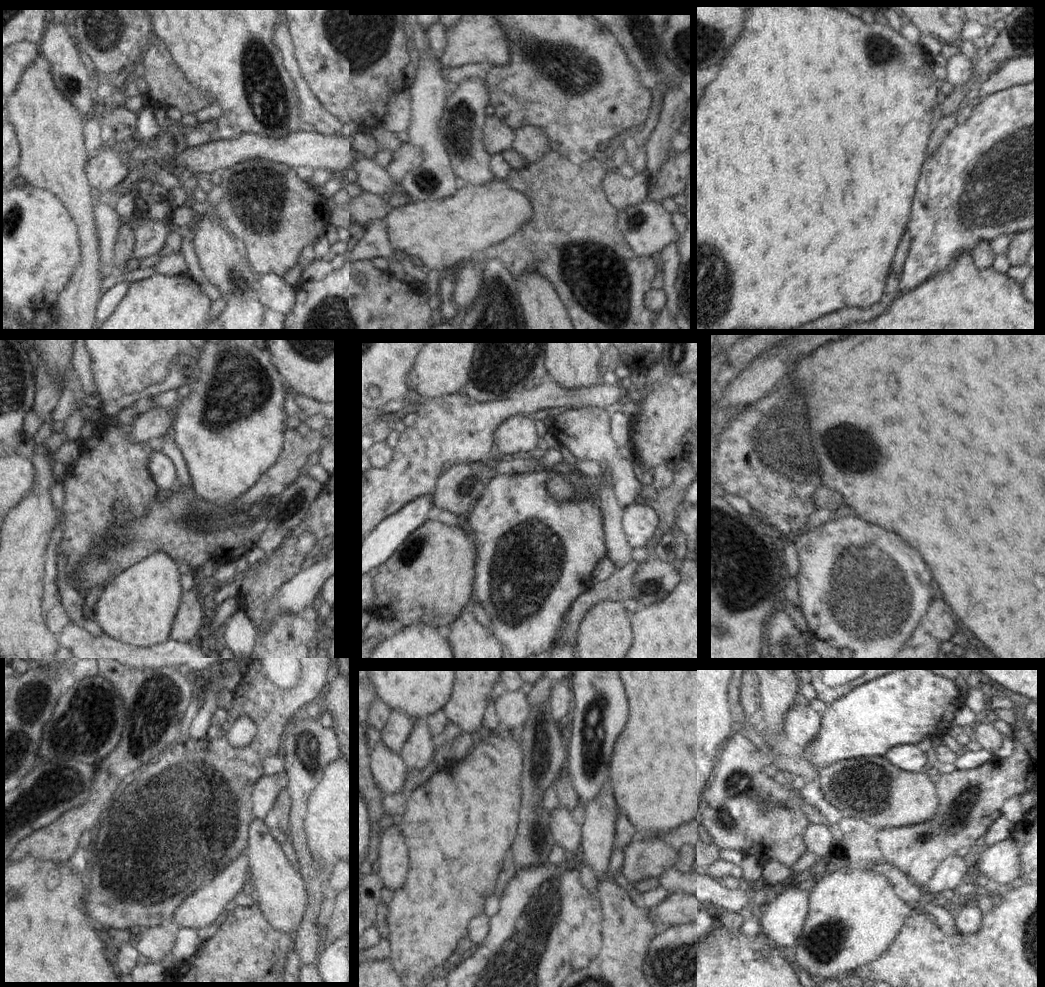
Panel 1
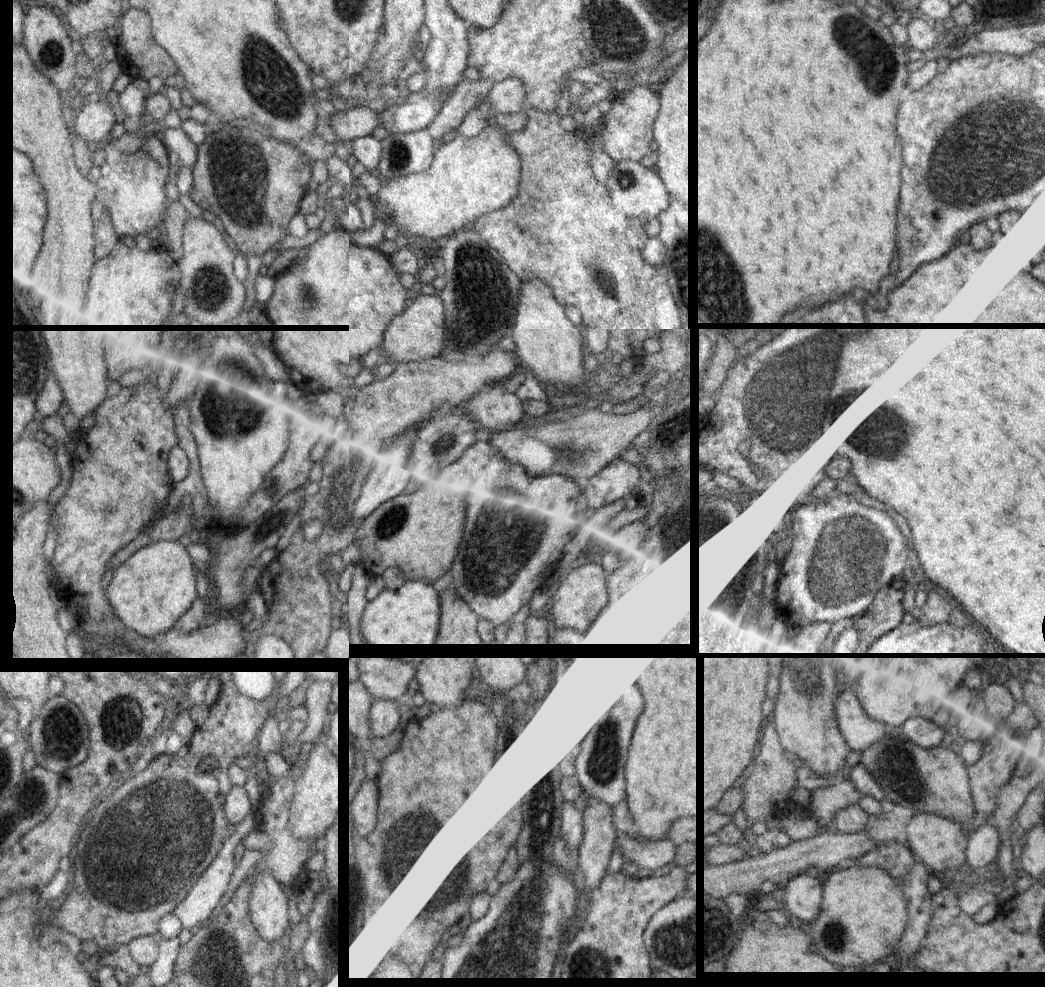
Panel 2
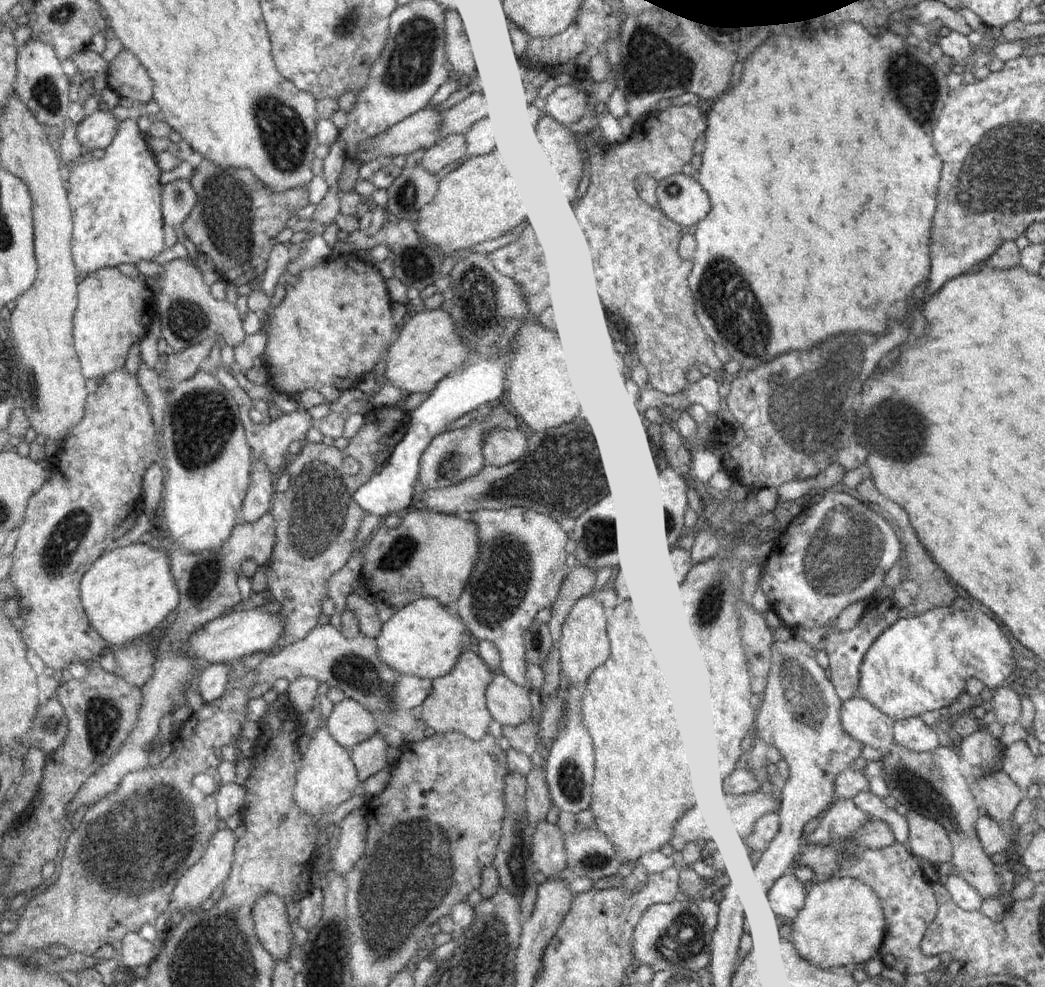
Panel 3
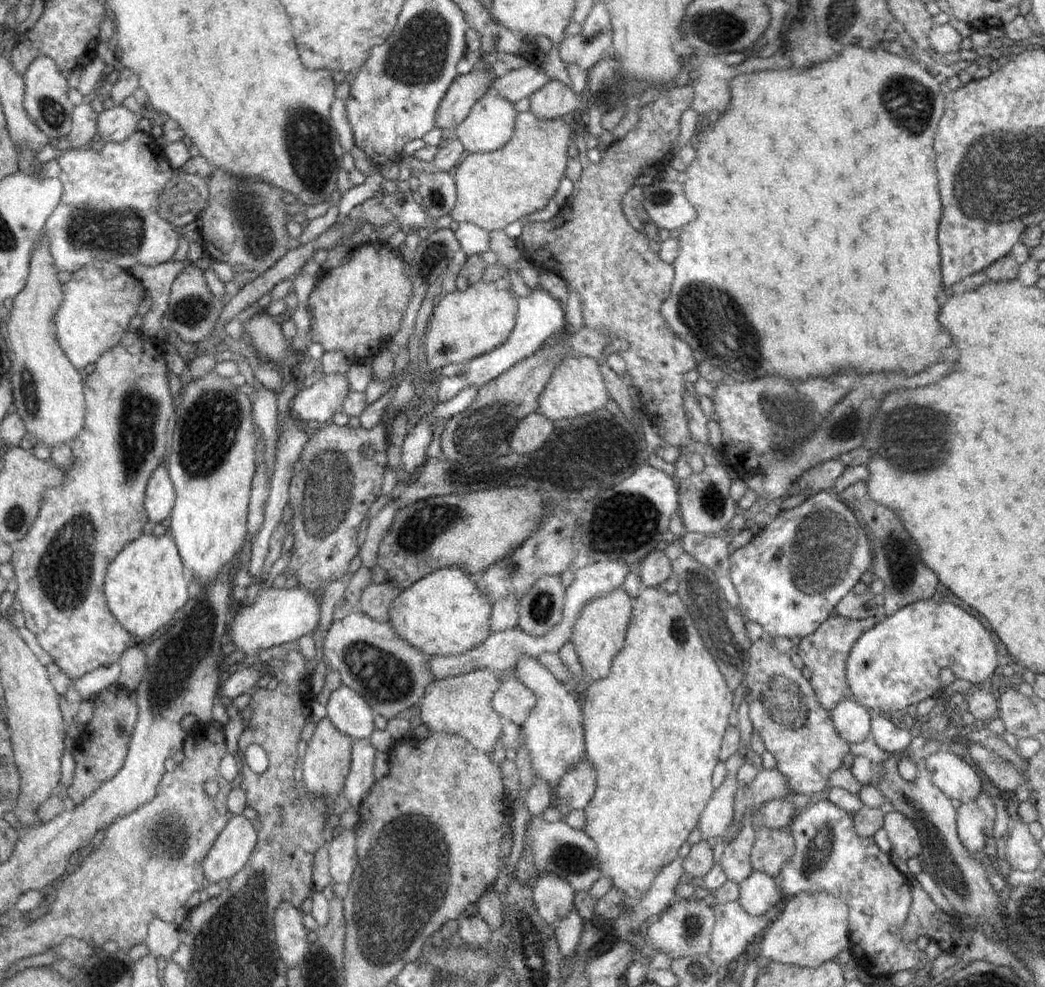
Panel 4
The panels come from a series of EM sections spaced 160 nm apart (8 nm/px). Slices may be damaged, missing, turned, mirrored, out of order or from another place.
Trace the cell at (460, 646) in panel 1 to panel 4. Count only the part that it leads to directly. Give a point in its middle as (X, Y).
(461, 705)

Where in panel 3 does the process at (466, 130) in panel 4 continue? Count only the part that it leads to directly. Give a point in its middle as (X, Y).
(485, 135)

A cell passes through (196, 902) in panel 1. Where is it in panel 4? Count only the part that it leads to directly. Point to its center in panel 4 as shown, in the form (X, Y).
(231, 853)

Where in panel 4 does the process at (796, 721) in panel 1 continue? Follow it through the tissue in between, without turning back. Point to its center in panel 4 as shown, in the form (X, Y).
(853, 722)

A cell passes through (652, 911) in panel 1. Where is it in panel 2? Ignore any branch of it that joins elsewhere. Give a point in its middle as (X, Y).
(827, 851)

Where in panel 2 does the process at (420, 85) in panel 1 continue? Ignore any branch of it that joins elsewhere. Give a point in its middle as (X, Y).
(402, 154)

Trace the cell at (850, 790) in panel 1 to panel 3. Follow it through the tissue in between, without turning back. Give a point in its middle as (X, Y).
(949, 800)

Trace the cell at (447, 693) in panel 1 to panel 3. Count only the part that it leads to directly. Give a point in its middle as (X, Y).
(425, 641)

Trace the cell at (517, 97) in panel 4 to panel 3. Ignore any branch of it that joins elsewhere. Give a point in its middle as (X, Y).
(459, 119)

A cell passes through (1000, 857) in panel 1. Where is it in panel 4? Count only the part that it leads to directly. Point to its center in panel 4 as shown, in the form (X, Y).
(1023, 854)

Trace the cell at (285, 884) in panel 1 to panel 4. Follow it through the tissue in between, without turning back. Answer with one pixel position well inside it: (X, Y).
(291, 934)

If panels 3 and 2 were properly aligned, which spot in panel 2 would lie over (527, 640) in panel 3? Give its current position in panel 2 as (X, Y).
(521, 604)

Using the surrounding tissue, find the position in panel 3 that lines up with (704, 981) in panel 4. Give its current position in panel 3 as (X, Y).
(693, 982)

